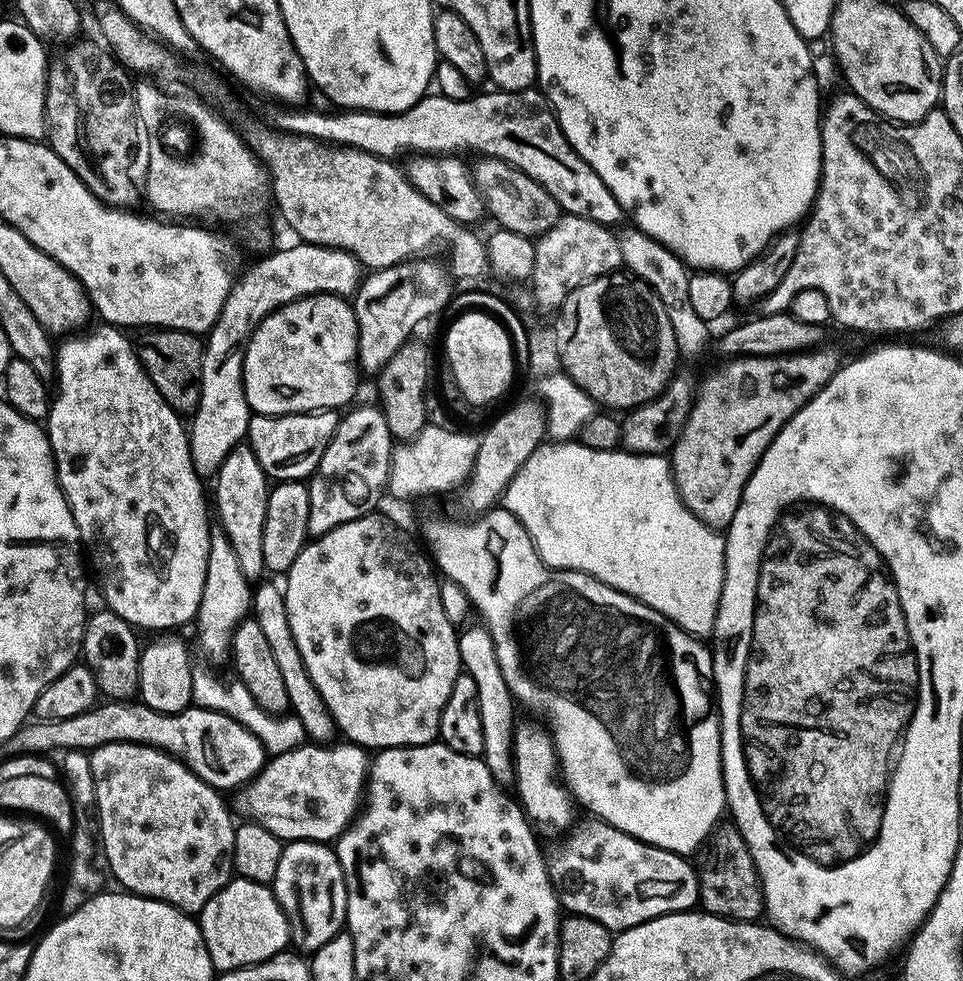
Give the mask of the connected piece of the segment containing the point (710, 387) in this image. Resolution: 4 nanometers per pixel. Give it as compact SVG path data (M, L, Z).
M812 346L807 350L798 352L789 352L783 356L741 356L732 358L727 361L725 368L720 368L704 386L695 393L690 418L686 422L686 426L682 430L682 434L678 438L678 442L673 446L670 453L670 463L672 465L672 477L676 483L676 488L680 492L682 502L693 512L694 515L702 522L706 522L710 527L717 530L727 529L728 523L734 518L734 510L738 510L738 502L742 502L742 494L746 482L754 474L754 470L758 466L758 462L762 458L762 454L770 446L770 442L782 430L782 426L794 414L798 414L800 407L806 402L810 402L818 395L823 388L830 382L830 378L834 378L834 374L842 366L840 360L840 352L836 348L822 348L823 346Z

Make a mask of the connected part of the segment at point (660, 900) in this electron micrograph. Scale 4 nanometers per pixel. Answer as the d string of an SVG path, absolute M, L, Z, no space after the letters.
M592 818L589 821L578 832L573 831L564 849L550 860L552 885L569 913L594 918L594 922L602 922L602 926L615 934L671 912L691 912L699 905L700 877L691 859L642 842L603 820Z

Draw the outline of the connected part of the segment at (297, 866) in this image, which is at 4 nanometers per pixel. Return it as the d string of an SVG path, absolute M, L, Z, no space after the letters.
M294 840L285 843L278 862L278 874L271 882L272 893L288 919L288 935L297 949L311 954L326 946L345 927L346 878L336 857L335 847L318 840Z

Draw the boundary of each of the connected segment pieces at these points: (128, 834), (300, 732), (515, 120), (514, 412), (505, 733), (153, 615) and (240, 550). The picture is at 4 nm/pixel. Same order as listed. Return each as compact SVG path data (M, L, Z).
M107 744L101 748L91 749L90 755L94 774L94 794L96 795L94 816L98 821L98 840L102 845L102 856L108 859L107 871L112 876L116 875L116 880L120 883L117 885L121 889L137 896L149 896L151 900L161 900L189 914L200 913L206 906L206 902L210 902L210 898L214 898L214 894L218 894L218 890L222 890L222 886L226 886L234 878L232 863L234 862L237 821L232 820L231 814L228 813L228 808L224 805L223 798L220 797L223 795L217 789L211 788L205 780L195 776L183 762L160 751L159 748L151 748L149 744Z
M197 655L192 662L192 698L197 708L209 708L215 712L226 714L234 718L245 728L254 734L262 742L265 753L288 752L291 748L299 748L305 743L306 737L302 722L291 714L277 714L262 710L258 702L254 702L254 694L242 686L242 682L231 675L220 676L220 672L212 664L213 661L207 655Z
M535 87L521 92L502 92L491 90L485 96L473 94L467 100L455 100L439 94L425 94L414 107L405 112L389 114L386 112L362 112L359 110L336 110L332 112L280 112L274 121L277 129L288 134L308 136L341 148L357 148L375 156L397 158L403 152L408 154L464 154L460 152L477 152L480 158L501 160L525 172L534 182L540 183L554 199L561 210L570 216L586 216L599 224L616 226L626 216L624 208L606 190L606 182L594 174L594 170L570 146L566 134L562 134L556 113L548 105L544 93Z
M535 399L524 400L513 408L508 408L479 437L476 461L473 462L471 476L463 485L464 504L473 508L476 514L484 514L497 503L496 500L508 491L508 483L518 474L518 470L534 454L534 450L546 440L546 413Z
M483 623L471 624L459 633L458 650L463 671L470 678L474 678L474 686L478 686L478 710L482 714L484 747L482 759L486 762L490 774L494 774L496 781L501 786L508 786L516 779L516 759L512 757L512 734L514 721L517 719L517 705L514 703L511 690L506 686L506 678L502 678L502 666L498 666L498 654L492 636Z
M101 326L85 336L72 334L64 345L54 352L54 395L46 417L48 441L52 447L52 457L56 463L56 477L64 496L68 499L74 522L80 531L81 545L86 549L86 560L96 571L96 580L100 583L100 592L104 595L107 607L114 614L137 630L143 628L180 628L183 624L191 625L196 618L196 611L202 602L202 586L206 586L206 558L210 558L210 534L208 524L208 504L204 501L202 477L196 473L190 458L188 432L186 424L180 421L181 413L166 402L166 398L155 388L154 382L147 376L137 356L133 341L128 341L123 331L115 326Z
M247 443L237 444L229 454L226 462L222 462L220 471L214 477L216 483L216 504L220 507L219 525L230 538L230 546L234 546L234 554L238 554L238 566L242 574L250 582L261 579L265 575L262 558L262 526L266 526L266 502L270 491L268 475L262 470L254 450Z

